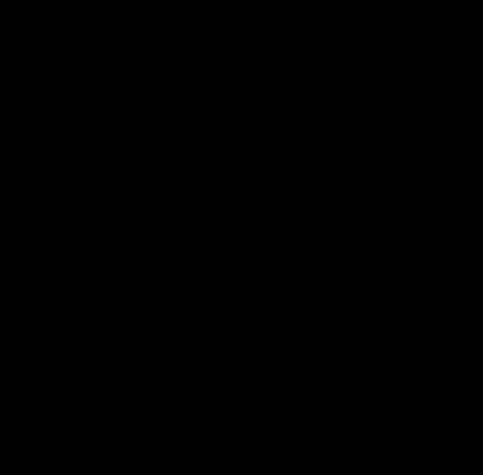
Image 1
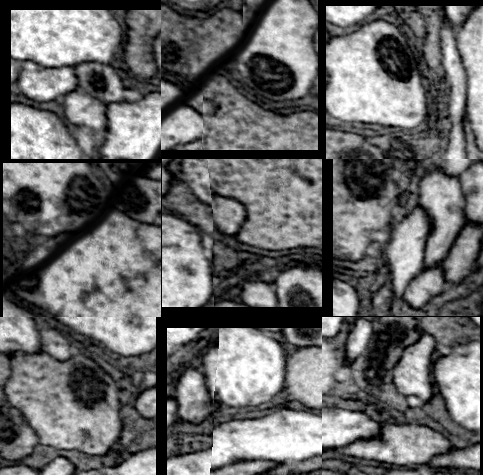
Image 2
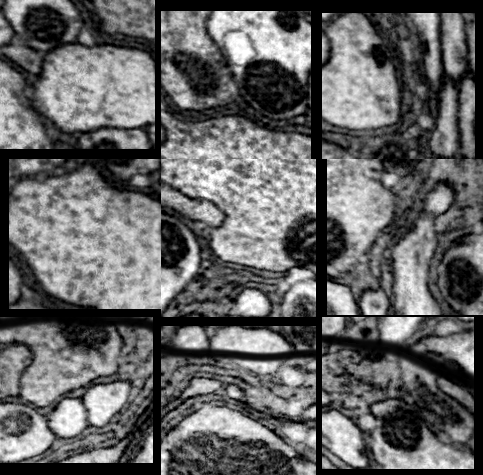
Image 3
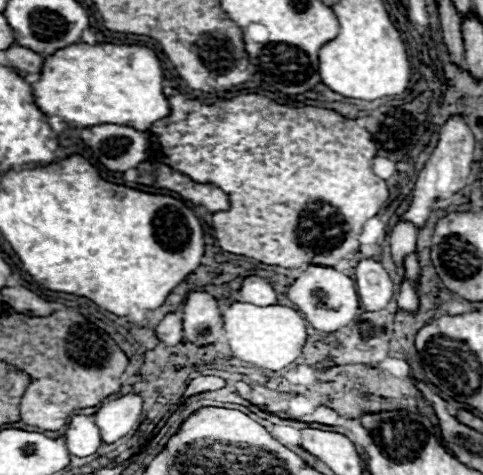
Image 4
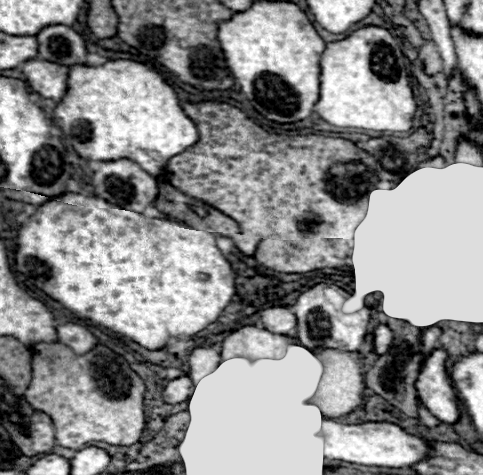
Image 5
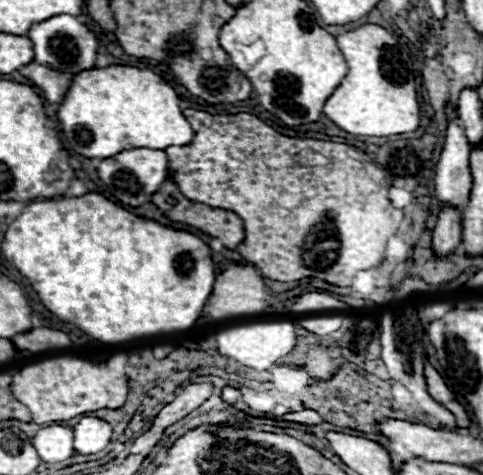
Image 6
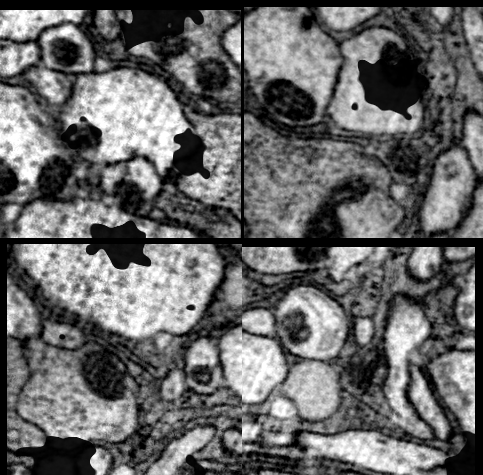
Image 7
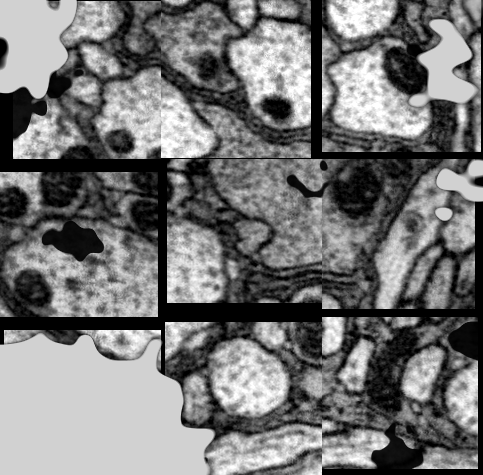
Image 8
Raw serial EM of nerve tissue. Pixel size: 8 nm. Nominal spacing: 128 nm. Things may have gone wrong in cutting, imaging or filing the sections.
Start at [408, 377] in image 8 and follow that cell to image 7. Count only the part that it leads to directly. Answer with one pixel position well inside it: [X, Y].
[422, 396]

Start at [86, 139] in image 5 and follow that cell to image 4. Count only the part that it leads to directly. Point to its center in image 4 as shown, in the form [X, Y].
[86, 85]

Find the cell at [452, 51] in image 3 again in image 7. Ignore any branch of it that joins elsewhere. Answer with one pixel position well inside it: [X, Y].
[476, 138]

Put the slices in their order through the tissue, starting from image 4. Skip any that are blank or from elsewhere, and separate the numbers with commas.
4, 3, 6, 7, 5, 2, 8

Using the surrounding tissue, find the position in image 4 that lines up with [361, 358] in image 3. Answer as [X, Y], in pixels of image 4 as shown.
[367, 381]

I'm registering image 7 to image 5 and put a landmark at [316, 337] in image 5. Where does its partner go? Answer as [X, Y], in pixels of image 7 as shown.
[296, 344]

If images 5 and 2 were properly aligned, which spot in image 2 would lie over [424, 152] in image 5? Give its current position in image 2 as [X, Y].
[431, 143]

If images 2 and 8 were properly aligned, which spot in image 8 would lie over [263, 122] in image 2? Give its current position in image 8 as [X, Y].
[266, 149]

